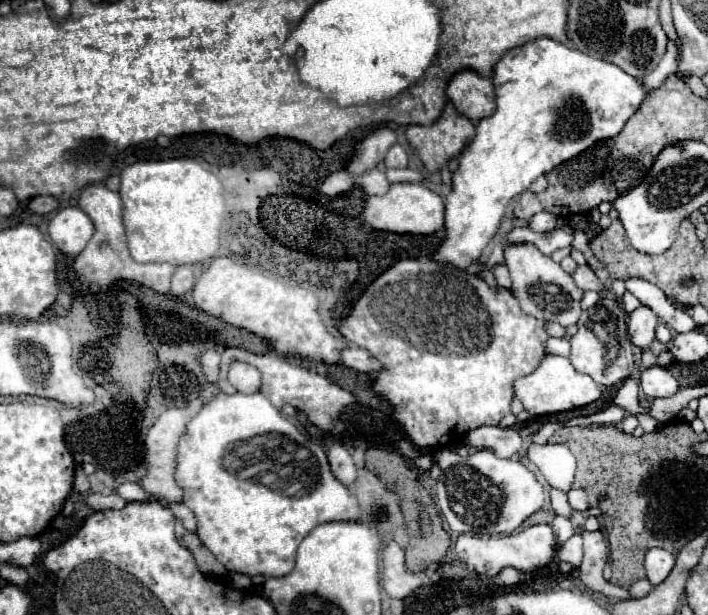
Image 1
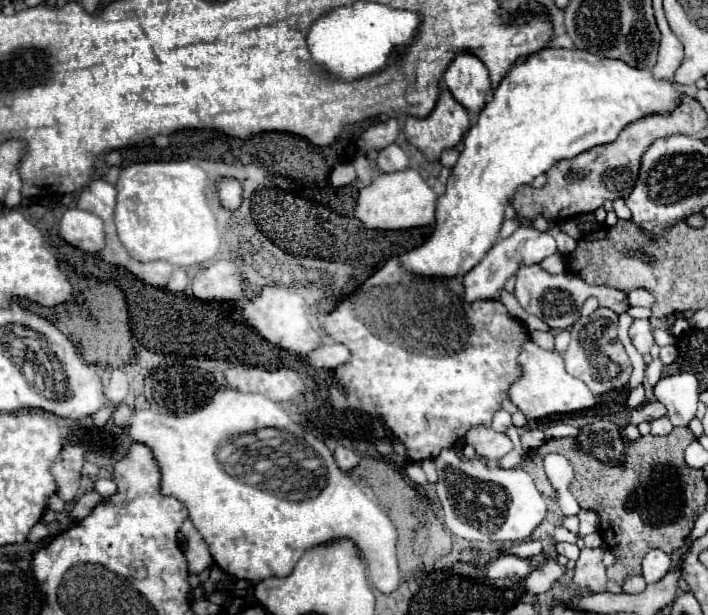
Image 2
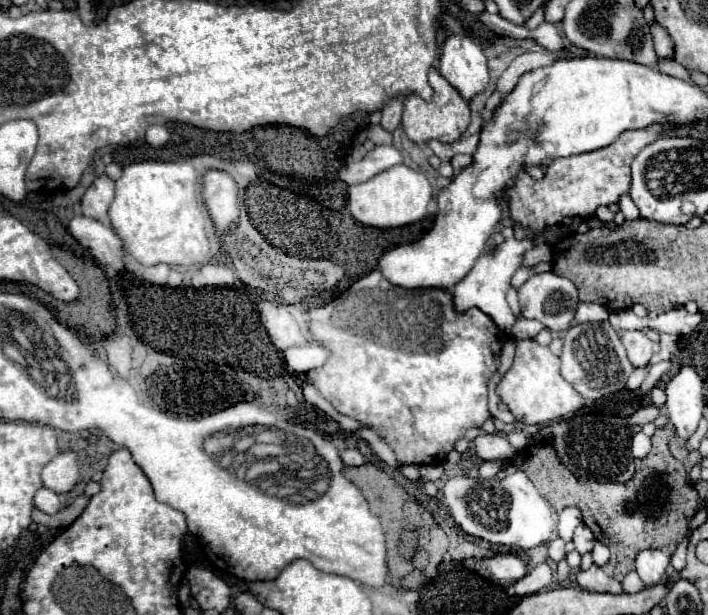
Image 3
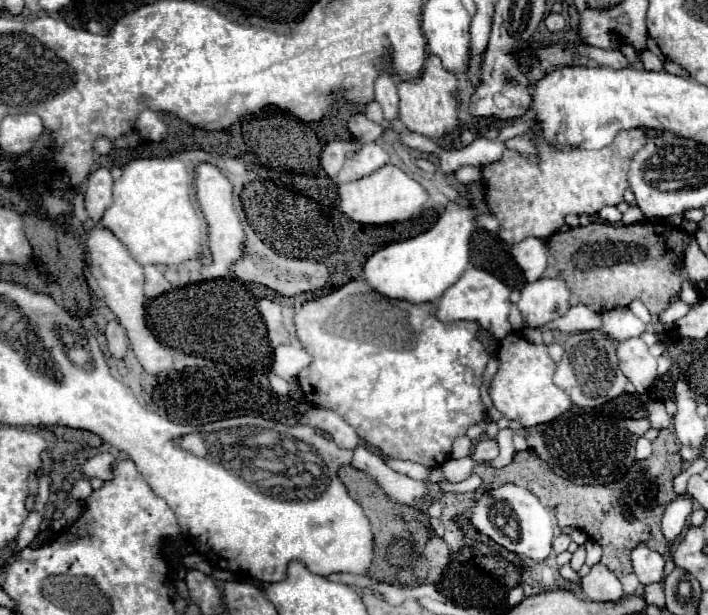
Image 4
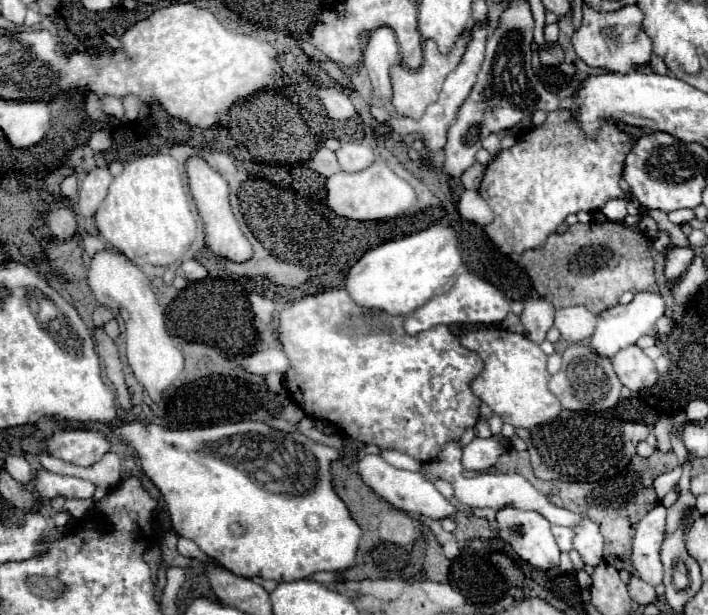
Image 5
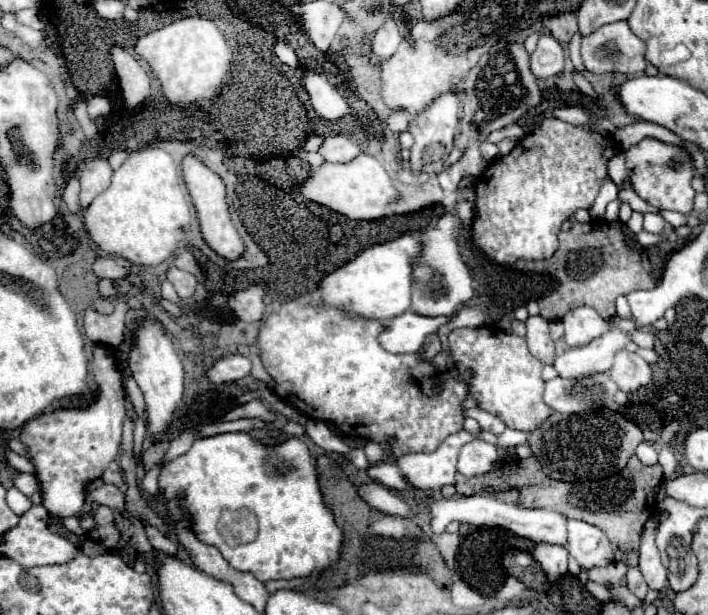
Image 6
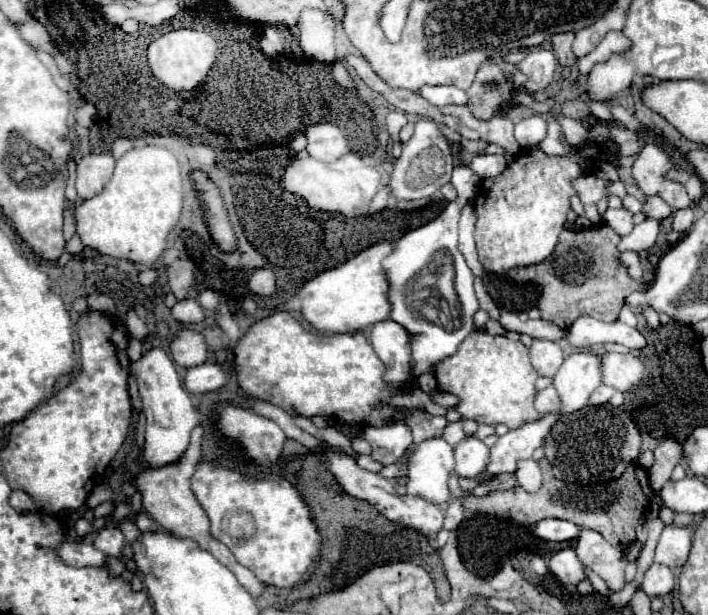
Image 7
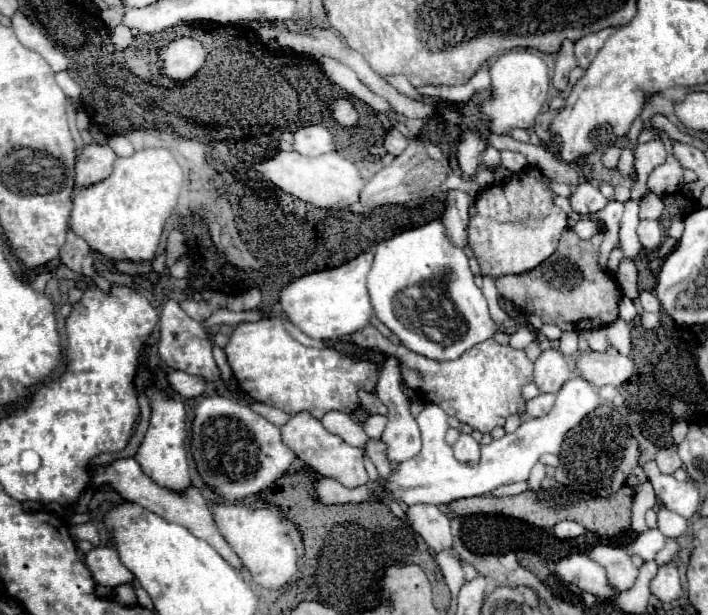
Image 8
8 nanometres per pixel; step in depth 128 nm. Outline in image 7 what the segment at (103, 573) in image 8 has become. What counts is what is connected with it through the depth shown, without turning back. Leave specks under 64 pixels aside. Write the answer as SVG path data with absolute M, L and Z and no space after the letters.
M62 542L56 548L60 560L68 566L104 566L106 554L86 542Z

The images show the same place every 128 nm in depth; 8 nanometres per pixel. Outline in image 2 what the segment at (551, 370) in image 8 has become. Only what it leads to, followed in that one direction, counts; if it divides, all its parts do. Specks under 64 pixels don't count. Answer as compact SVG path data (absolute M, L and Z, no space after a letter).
M530 264L530 266L520 266L516 272L516 288L514 288L514 296L520 302L520 306L542 318L544 322L548 322L554 330L566 330L572 328L572 324L578 320L580 316L580 308L582 304L594 296L598 298L600 306L606 306L610 310L614 310L616 314L624 314L628 310L628 296L624 290L618 288L606 288L606 286L590 286L584 280L580 280L576 274L572 272L562 272L562 274L548 274L540 264Z

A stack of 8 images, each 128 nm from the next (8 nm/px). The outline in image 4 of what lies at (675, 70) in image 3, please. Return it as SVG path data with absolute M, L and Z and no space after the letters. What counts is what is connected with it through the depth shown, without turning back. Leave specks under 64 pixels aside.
M650 50L644 52L642 62L644 62L644 68L646 68L646 70L664 70L664 62L662 62L656 54L652 54Z

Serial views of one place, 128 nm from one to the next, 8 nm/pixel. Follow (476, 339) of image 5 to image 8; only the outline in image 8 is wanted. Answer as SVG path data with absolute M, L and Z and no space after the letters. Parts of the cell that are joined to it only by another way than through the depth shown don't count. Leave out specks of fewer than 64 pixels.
M372 324L358 330L352 336L352 342L362 348L374 348L382 354L396 356L402 366L404 382L410 388L422 390L428 402L438 404L448 416L454 416L480 432L490 432L496 426L504 426L506 418L512 414L526 414L522 388L532 382L532 360L526 356L524 350L502 346L494 338L490 338L472 346L452 362L434 362L426 356L410 352L402 344L392 344Z

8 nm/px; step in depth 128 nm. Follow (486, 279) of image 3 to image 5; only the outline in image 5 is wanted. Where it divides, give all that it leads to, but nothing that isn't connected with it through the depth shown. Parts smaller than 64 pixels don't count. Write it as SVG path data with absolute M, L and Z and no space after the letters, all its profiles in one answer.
M464 272L460 276L456 276L456 282L452 282L452 286L434 296L428 304L420 306L412 316L406 318L404 322L404 328L408 334L416 334L416 332L422 332L422 330L428 330L432 326L438 326L438 324L484 324L484 326L490 326L490 324L498 324L506 318L510 310L510 304L506 300L506 296L490 282L470 274L470 272Z

